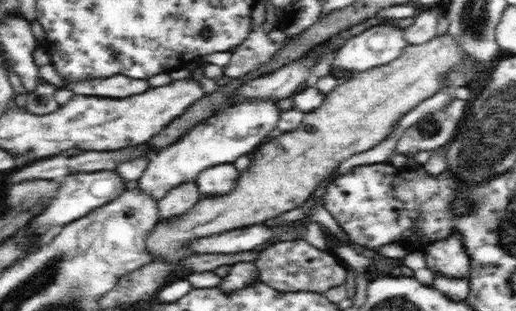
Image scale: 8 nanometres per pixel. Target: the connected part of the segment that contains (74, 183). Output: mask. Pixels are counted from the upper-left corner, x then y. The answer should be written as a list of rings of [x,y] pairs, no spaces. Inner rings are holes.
[[[98,170],[98,172],[76,173],[65,176],[56,190],[56,196],[48,202],[48,208],[34,216],[30,222],[33,234],[54,234],[61,227],[86,216],[91,210],[104,206],[122,194],[126,181],[115,170]]]

